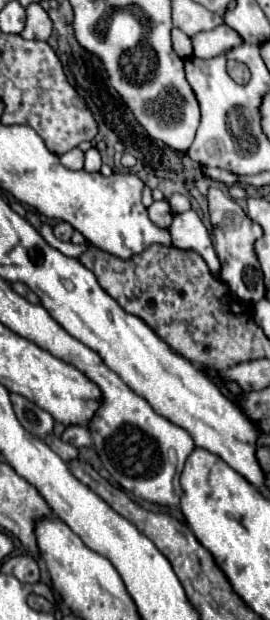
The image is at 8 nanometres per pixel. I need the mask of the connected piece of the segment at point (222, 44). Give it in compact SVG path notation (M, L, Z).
M221 24L209 32L199 32L191 40L193 40L193 56L197 58L215 58L221 52L227 54L231 48L243 44L243 38L227 24Z

